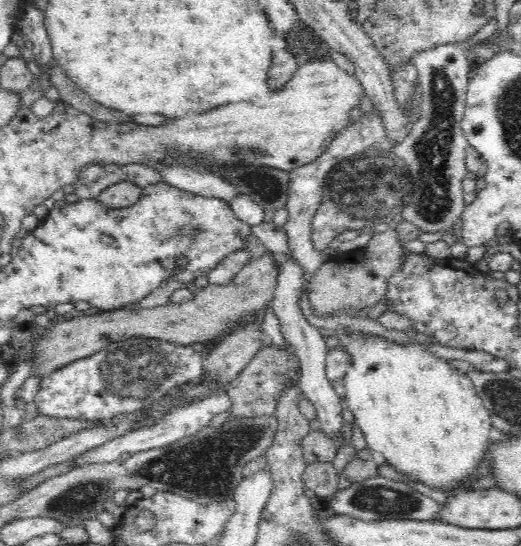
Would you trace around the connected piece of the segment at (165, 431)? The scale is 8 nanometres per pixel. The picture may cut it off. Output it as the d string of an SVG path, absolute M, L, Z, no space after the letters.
M222 394L195 406L175 408L173 412L157 422L155 426L137 431L136 433L131 433L122 439L111 440L109 443L101 445L99 449L77 457L77 459L75 459L75 467L97 463L98 461L113 461L121 458L124 453L134 454L151 448L172 444L174 441L181 439L181 437L196 435L199 431L211 424L211 420L215 415L230 412L231 407L233 407L232 398L227 394Z

